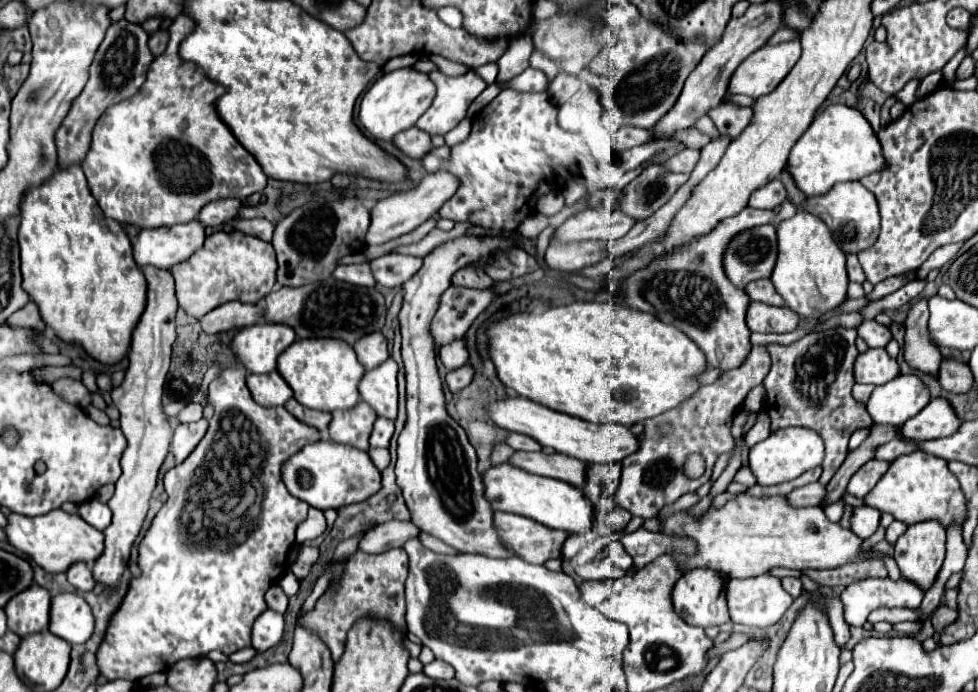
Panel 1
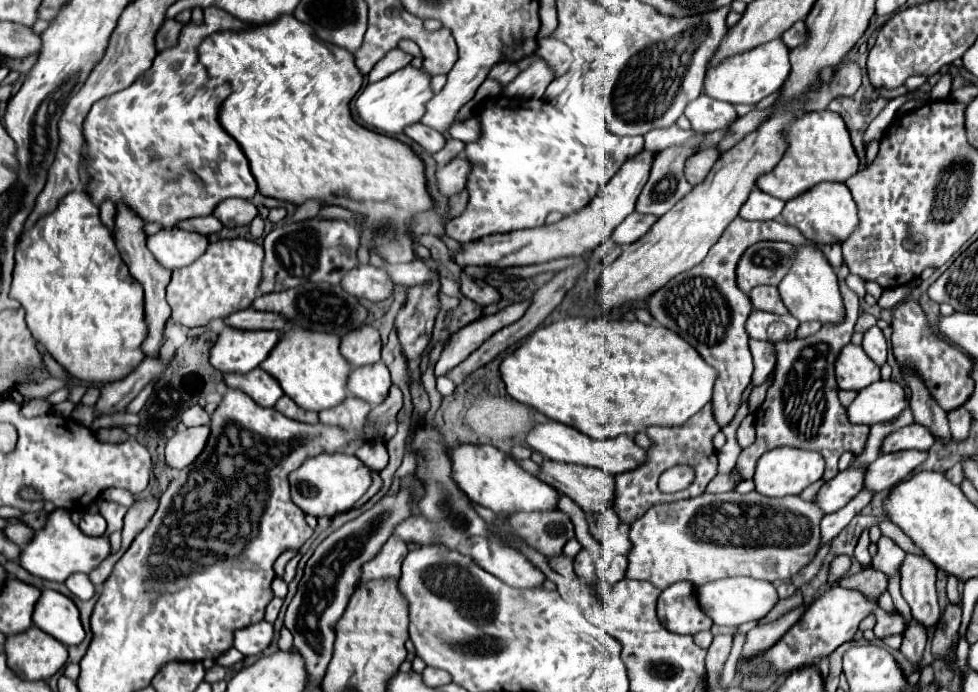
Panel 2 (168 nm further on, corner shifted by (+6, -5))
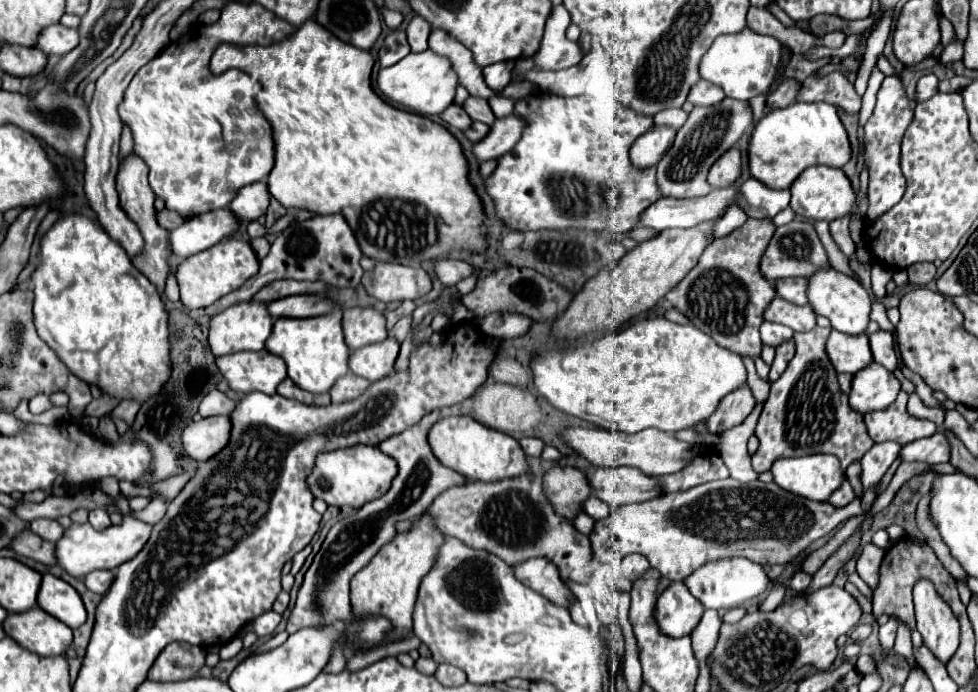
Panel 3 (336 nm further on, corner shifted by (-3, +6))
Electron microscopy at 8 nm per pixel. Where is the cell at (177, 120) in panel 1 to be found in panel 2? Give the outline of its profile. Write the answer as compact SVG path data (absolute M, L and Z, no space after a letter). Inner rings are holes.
M214 6L206 8L202 24L192 20L184 24L176 46L158 52L152 68L146 74L142 74L132 86L116 92L114 96L98 100L92 106L90 116L84 122L86 148L82 168L88 172L86 192L96 206L100 206L104 200L112 200L114 204L124 202L144 222L158 222L162 228L174 228L182 220L212 214L218 202L226 198L254 198L258 188L248 160L234 138L230 138L218 122L220 104L230 96L232 88L224 80L208 78L196 56L198 44L212 32L240 30L242 26L244 22L226 10Z

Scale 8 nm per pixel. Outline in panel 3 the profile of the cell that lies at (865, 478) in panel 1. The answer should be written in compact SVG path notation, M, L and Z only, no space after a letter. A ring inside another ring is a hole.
M937 431L931 437L917 439L901 449L903 461L923 461L923 463L947 463L951 457L951 447L943 431Z

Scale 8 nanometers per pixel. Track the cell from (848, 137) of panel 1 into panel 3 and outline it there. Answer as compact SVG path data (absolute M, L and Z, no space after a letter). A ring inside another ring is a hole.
M791 103L785 109L773 109L757 121L749 135L749 173L771 189L789 189L791 183L811 165L843 167L851 159L847 131L841 125L837 109L829 103Z

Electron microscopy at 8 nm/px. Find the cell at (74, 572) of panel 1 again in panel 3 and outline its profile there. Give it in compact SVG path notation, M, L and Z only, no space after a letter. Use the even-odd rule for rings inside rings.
M93 571L85 577L85 587L93 593L105 595L115 579L115 571Z

